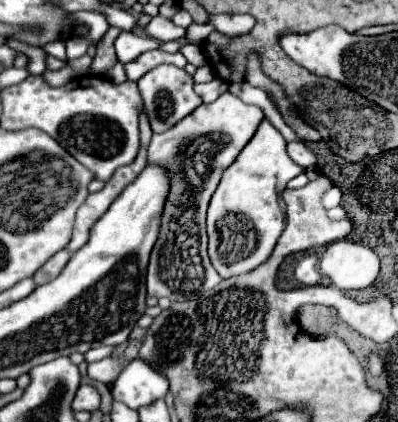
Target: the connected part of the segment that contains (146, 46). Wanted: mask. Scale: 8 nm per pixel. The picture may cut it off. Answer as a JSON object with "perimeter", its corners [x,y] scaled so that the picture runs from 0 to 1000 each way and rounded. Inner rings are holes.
{"perimeter":[[[302,73],[296,92],[291,92],[291,130],[296,130],[296,145],[307,149],[322,149],[322,145],[337,145],[347,130],[357,130],[362,121],[382,121],[382,116],[397,116],[407,102],[397,92],[382,92],[382,88],[347,88],[337,83],[332,73],[317,78],[317,73]]]}

